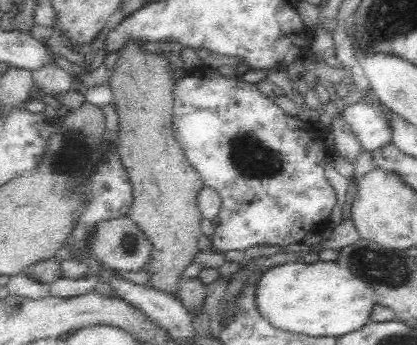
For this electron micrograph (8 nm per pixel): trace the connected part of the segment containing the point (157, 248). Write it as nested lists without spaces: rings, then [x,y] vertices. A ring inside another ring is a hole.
[[[134,41],[126,43],[118,51],[122,56],[118,56],[114,75],[108,82],[114,92],[113,104],[120,115],[118,138],[115,141],[117,151],[132,186],[132,205],[126,215],[142,229],[152,244],[151,263],[142,265],[140,269],[149,275],[144,286],[162,290],[170,296],[179,298],[178,291],[186,280],[183,276],[184,271],[195,262],[195,255],[201,252],[198,249],[198,237],[202,234],[200,222],[203,217],[197,206],[197,195],[205,185],[198,171],[185,159],[183,149],[174,138],[171,115],[175,85],[174,77],[168,73],[168,59],[156,53],[146,53],[142,45]]]

